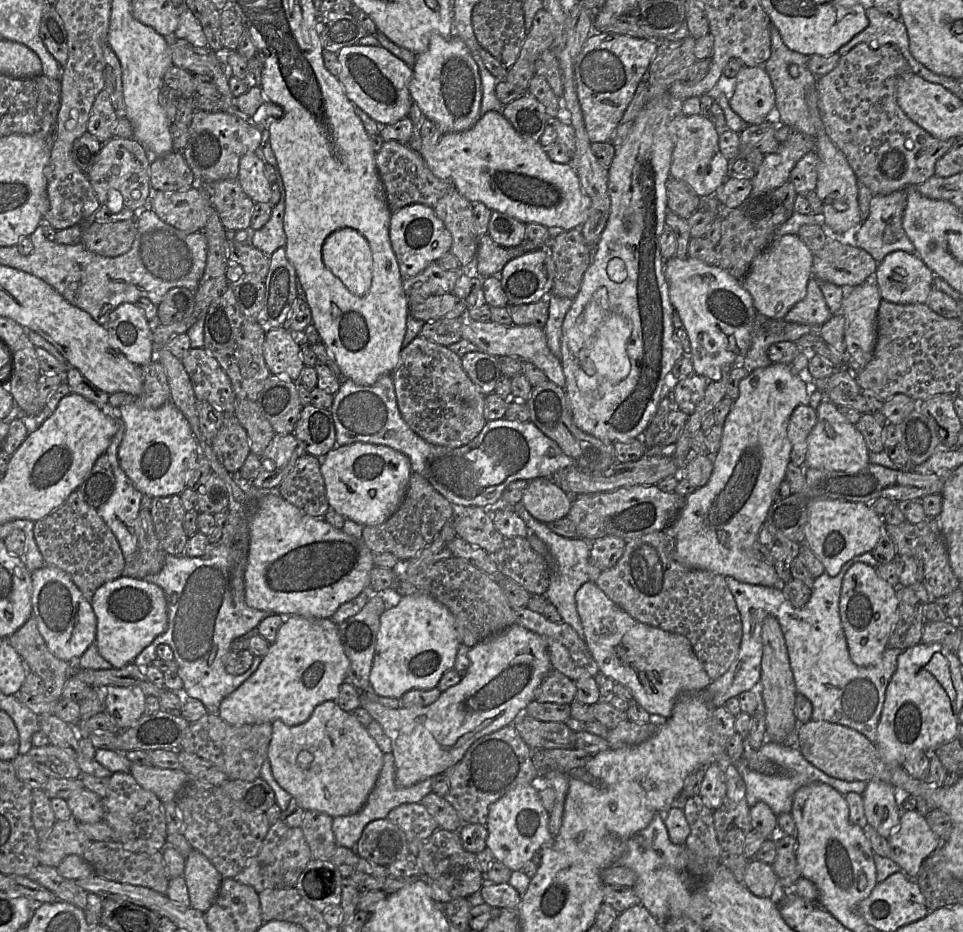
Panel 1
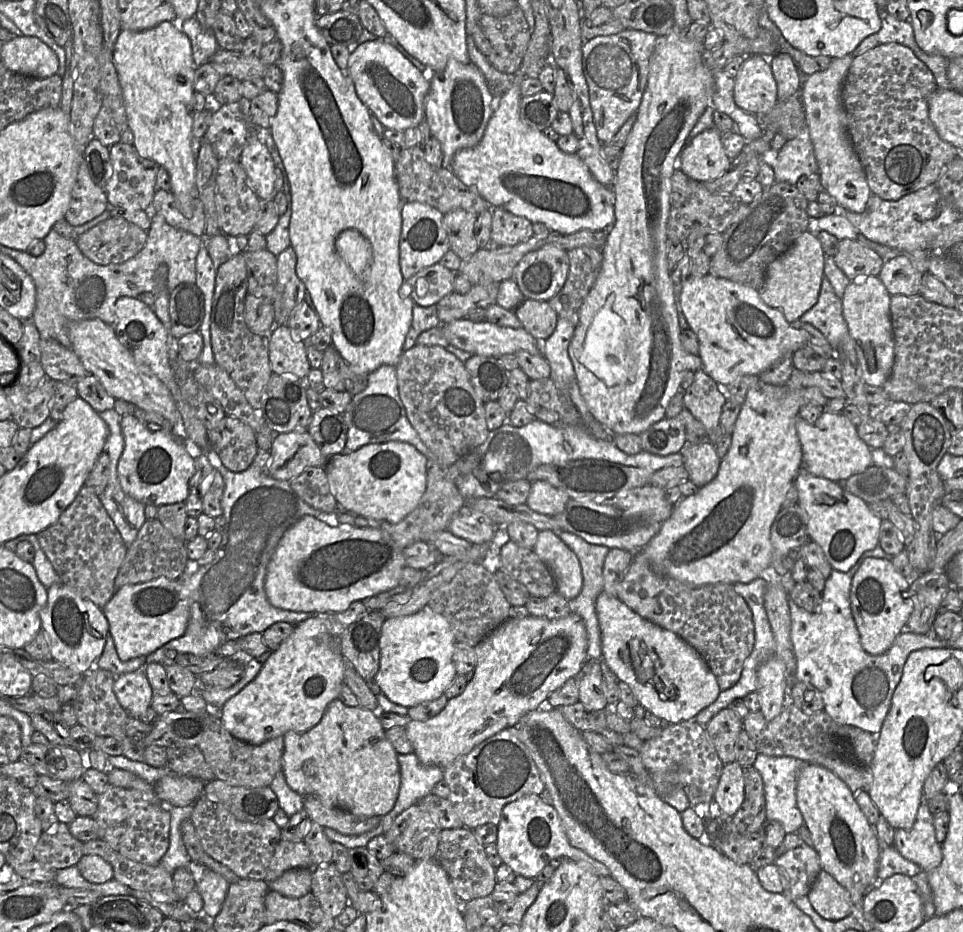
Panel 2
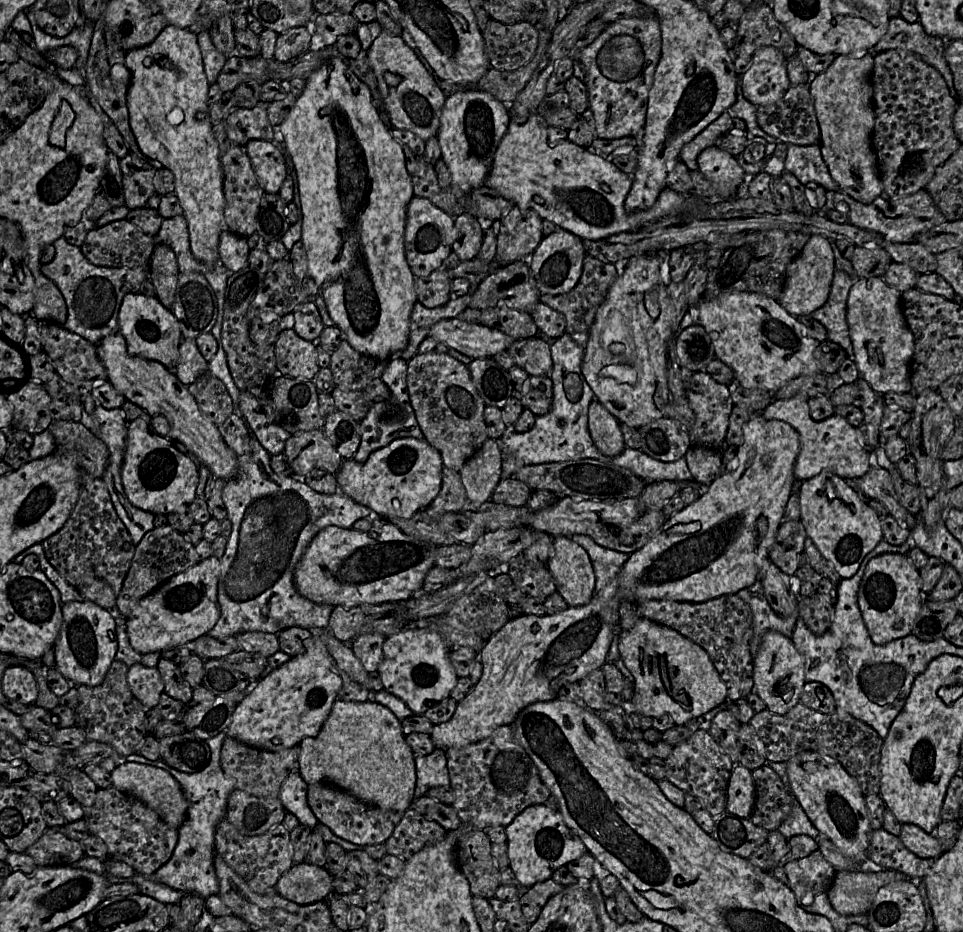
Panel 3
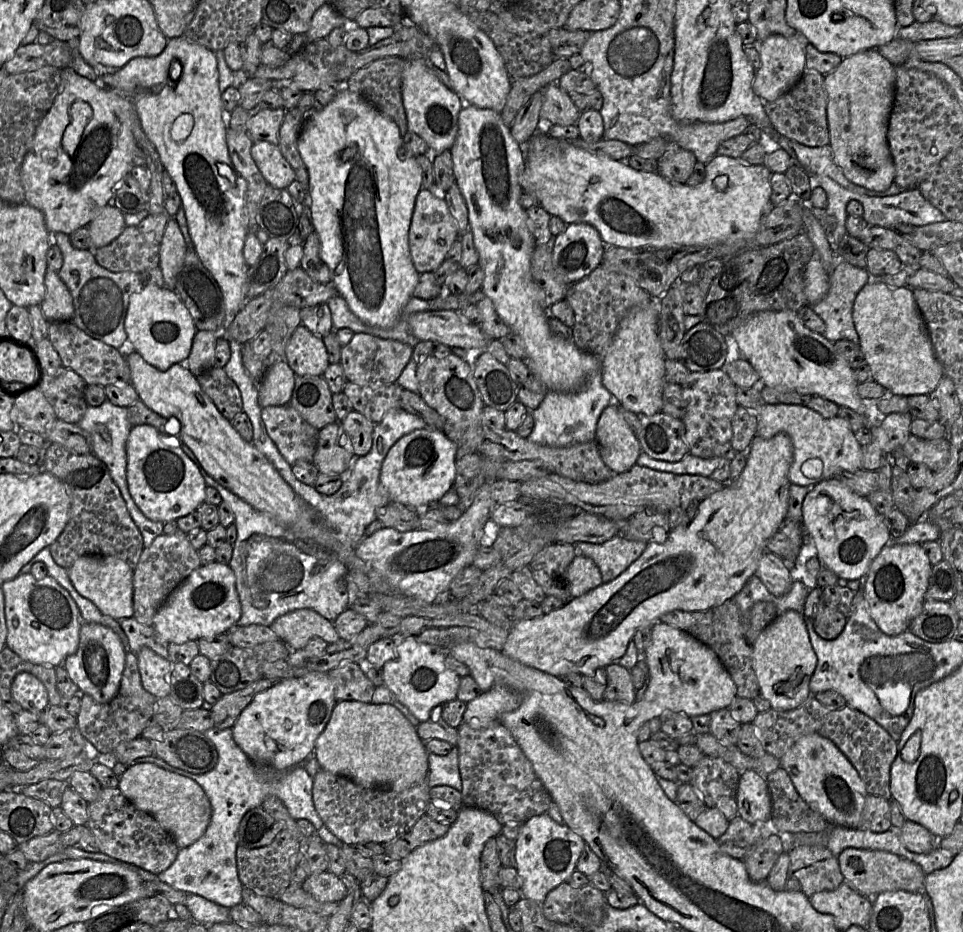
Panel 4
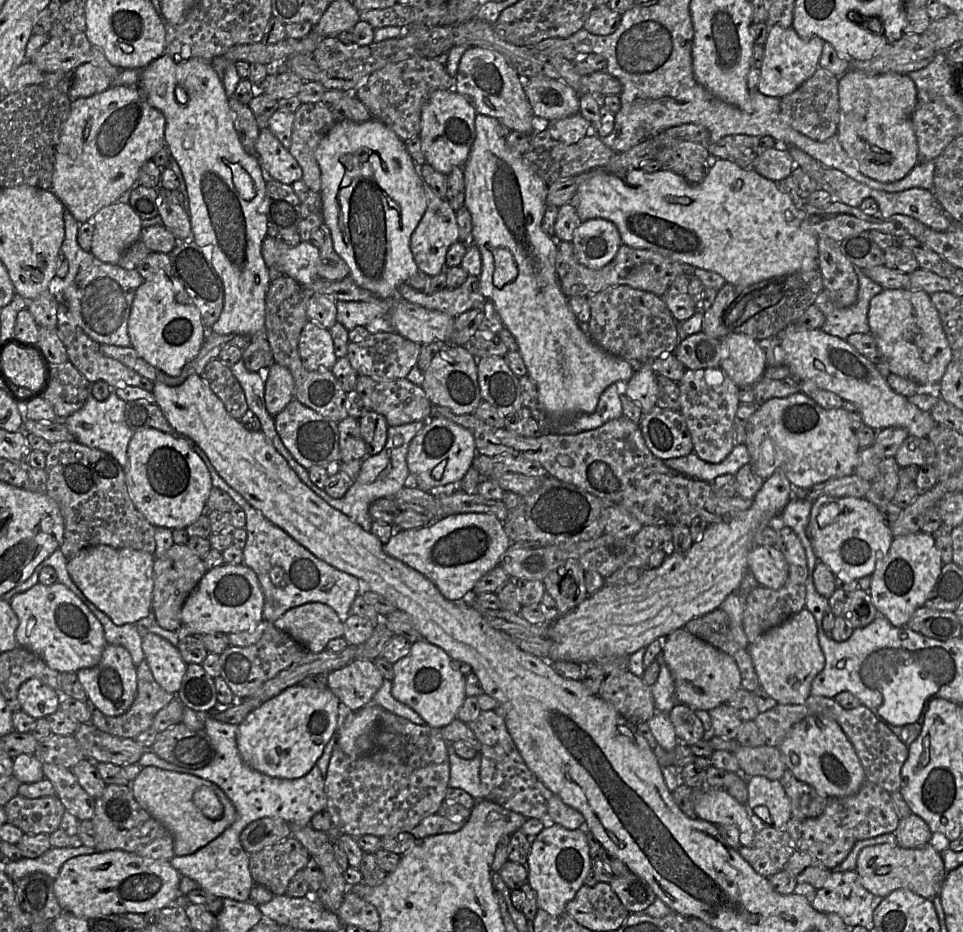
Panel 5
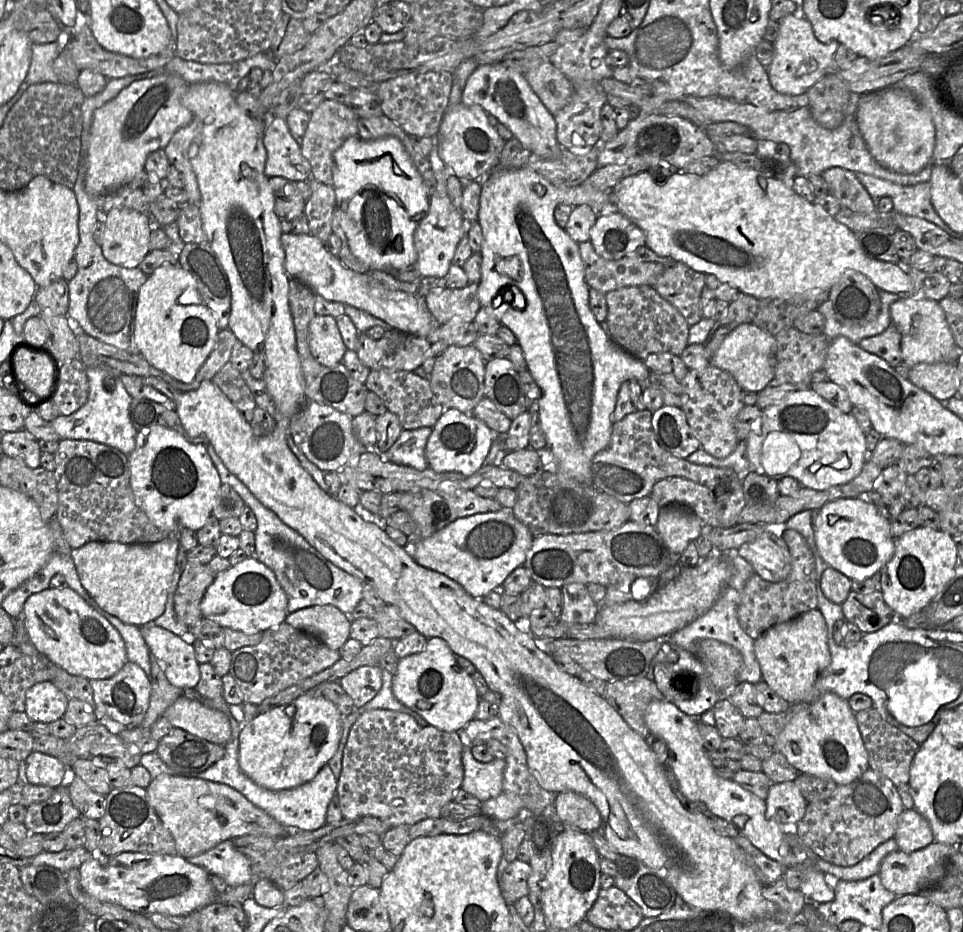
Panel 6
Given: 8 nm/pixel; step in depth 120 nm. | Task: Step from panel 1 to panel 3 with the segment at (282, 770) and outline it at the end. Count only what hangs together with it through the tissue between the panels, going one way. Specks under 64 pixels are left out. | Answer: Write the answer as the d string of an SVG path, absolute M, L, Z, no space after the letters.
M336 699L319 734L306 737L299 743L299 769L308 784L328 783L359 800L386 810L405 812L415 798L415 755L405 741L400 720L386 706L372 702L353 702Z

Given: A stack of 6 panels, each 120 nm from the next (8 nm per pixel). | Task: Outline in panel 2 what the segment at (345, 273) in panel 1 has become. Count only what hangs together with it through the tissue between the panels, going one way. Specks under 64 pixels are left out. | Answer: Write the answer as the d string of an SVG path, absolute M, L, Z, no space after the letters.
M357 230L342 231L336 238L335 249L356 275L362 274L371 265L371 244Z

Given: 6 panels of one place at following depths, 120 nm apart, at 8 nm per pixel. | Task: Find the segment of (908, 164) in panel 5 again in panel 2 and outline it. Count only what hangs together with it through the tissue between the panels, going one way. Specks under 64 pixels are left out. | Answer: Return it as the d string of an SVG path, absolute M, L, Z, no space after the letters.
M851 55L834 58L825 70L804 77L800 97L819 167L821 188L836 200L838 206L862 213L866 210L872 192L861 161L850 141L842 103L842 87L853 59L854 56Z

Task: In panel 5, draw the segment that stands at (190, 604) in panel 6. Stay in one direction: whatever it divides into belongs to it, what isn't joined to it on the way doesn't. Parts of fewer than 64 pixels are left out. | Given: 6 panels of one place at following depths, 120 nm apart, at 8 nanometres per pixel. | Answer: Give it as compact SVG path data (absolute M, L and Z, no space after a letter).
M174 543L163 555L155 557L153 564L152 612L161 628L170 631L180 629L182 606L206 571L203 560L187 544Z

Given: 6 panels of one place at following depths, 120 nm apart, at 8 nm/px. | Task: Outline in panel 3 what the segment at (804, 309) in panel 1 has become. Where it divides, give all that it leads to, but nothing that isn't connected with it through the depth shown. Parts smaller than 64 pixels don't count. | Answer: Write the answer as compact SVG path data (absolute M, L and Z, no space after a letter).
M835 269L829 296L810 316L824 325L828 339L839 344L853 359L854 349L846 319L847 299L855 281L843 270Z

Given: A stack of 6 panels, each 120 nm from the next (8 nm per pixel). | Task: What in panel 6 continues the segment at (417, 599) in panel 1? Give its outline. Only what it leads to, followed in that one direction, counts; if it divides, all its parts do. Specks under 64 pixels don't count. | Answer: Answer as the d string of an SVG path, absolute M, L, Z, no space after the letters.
M438 637L428 638L425 649L420 653L399 660L392 680L392 693L400 703L417 713L428 725L446 732L462 730L471 720L475 719L475 712L481 699L471 675L458 665L455 653L446 641Z

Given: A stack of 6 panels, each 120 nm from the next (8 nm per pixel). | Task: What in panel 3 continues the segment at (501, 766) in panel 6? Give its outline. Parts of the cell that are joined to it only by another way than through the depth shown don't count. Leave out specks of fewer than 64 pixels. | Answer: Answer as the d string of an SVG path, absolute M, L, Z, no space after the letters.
M435 749L431 754L415 757L415 766L415 800L426 795L433 787L450 786L445 750Z

